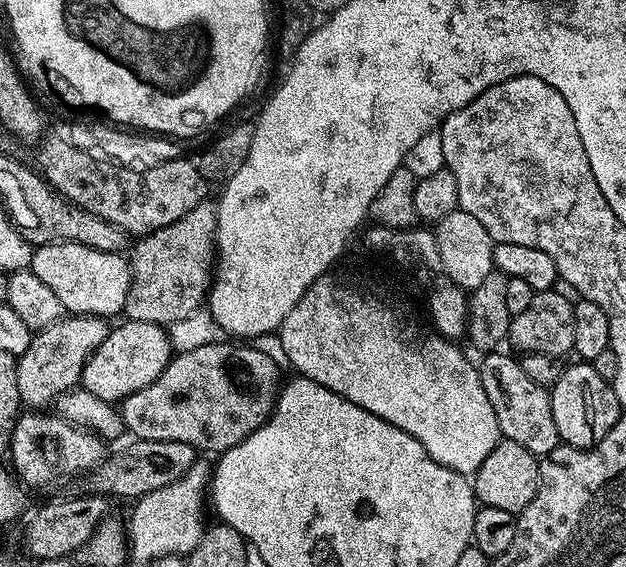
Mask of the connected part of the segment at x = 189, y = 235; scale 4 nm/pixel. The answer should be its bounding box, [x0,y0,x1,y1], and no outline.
[123,199,217,327]

